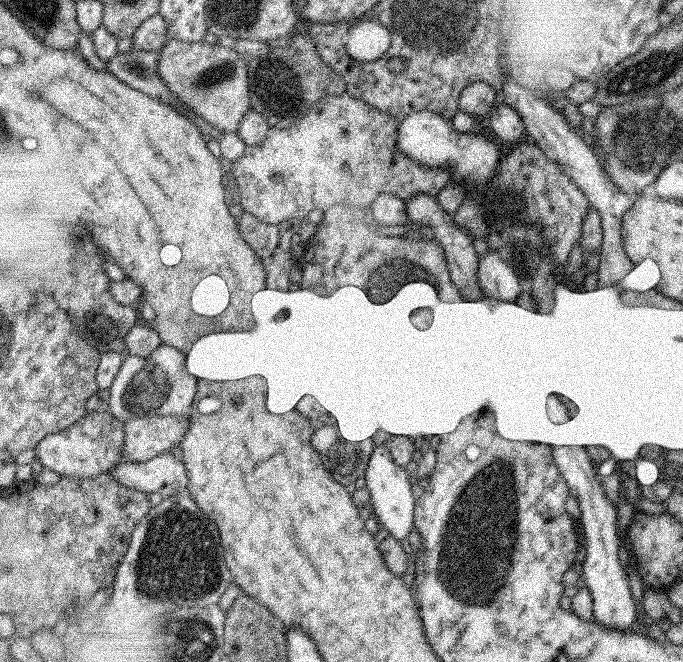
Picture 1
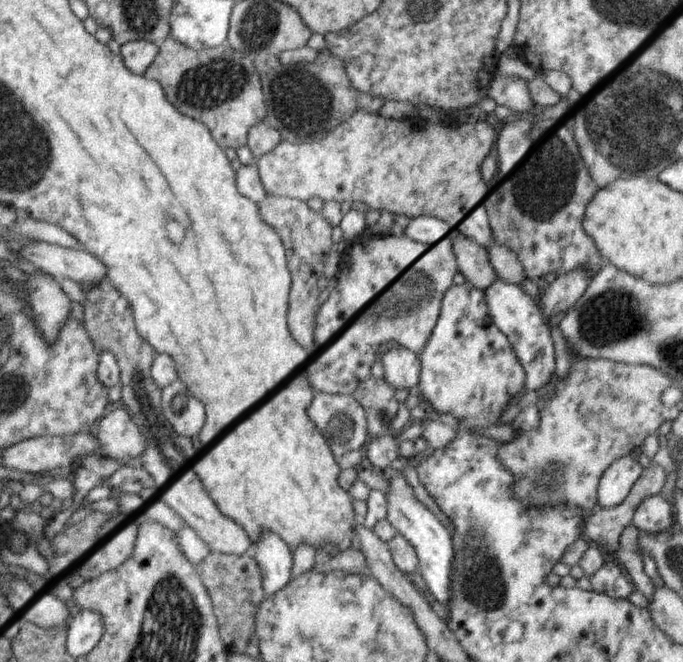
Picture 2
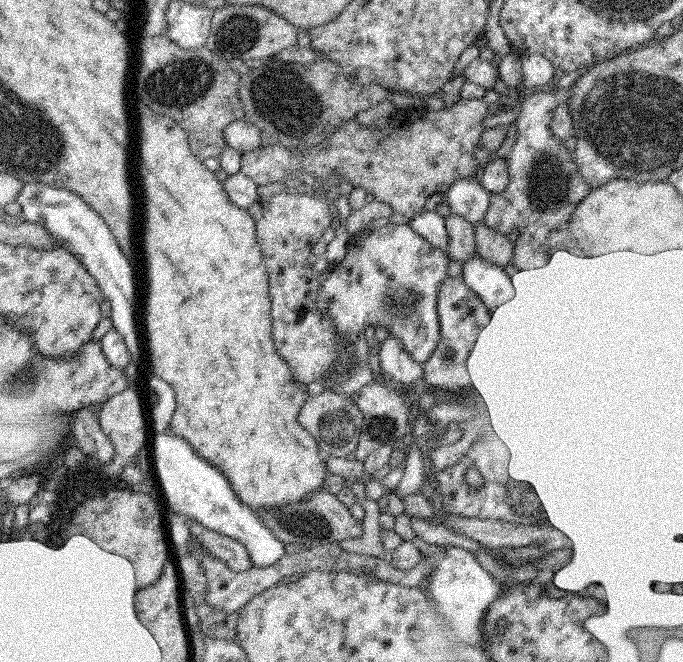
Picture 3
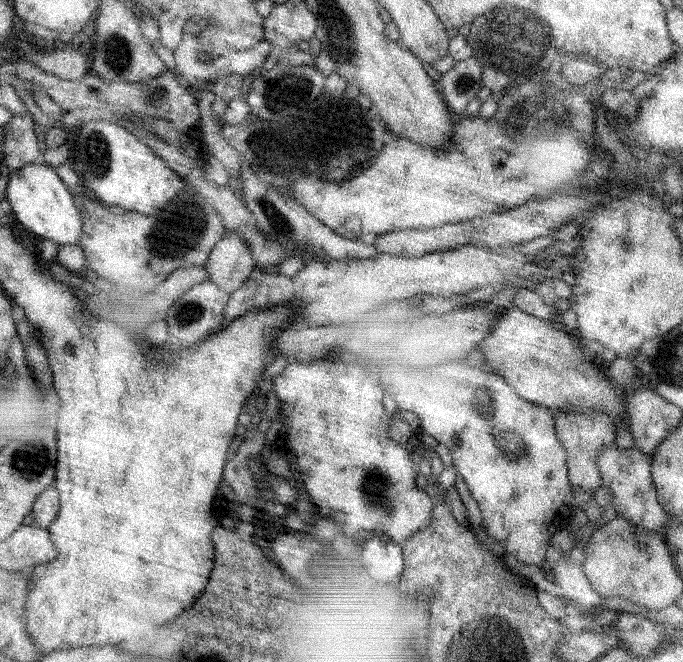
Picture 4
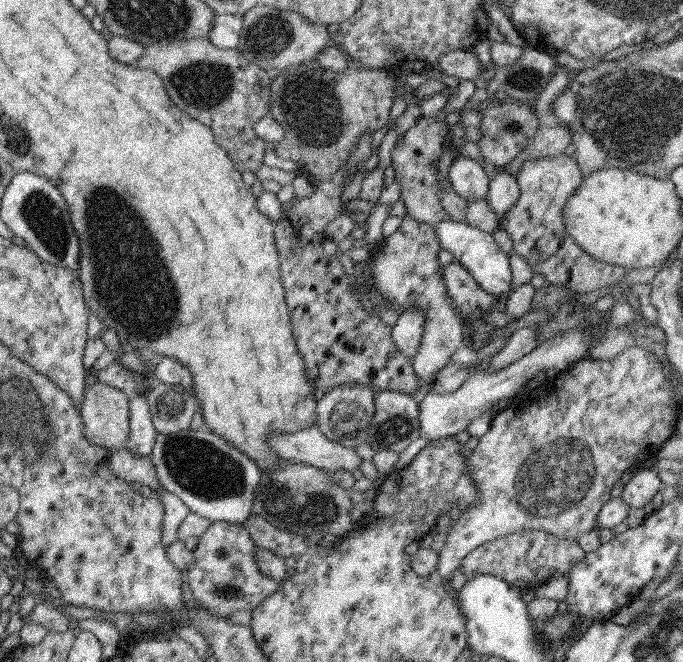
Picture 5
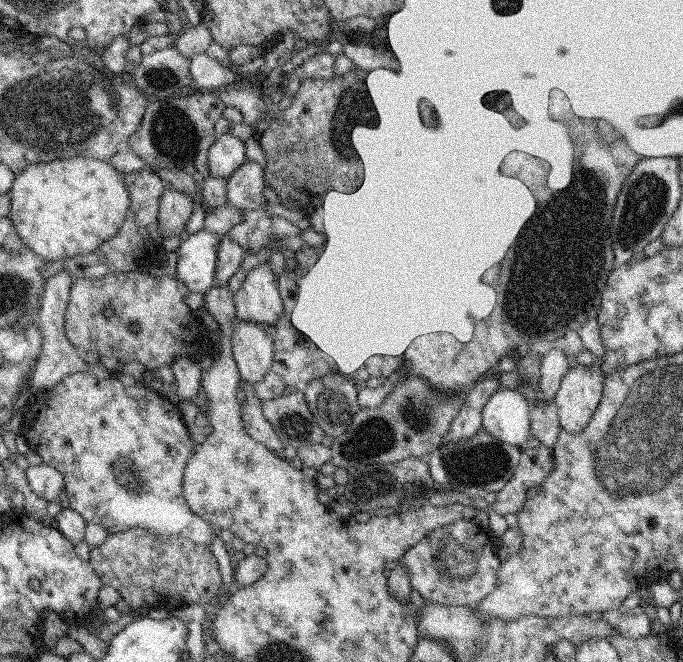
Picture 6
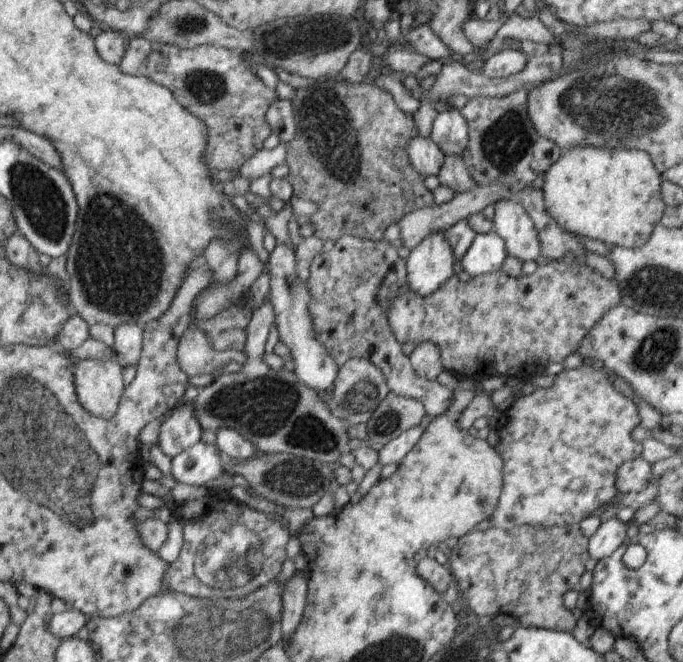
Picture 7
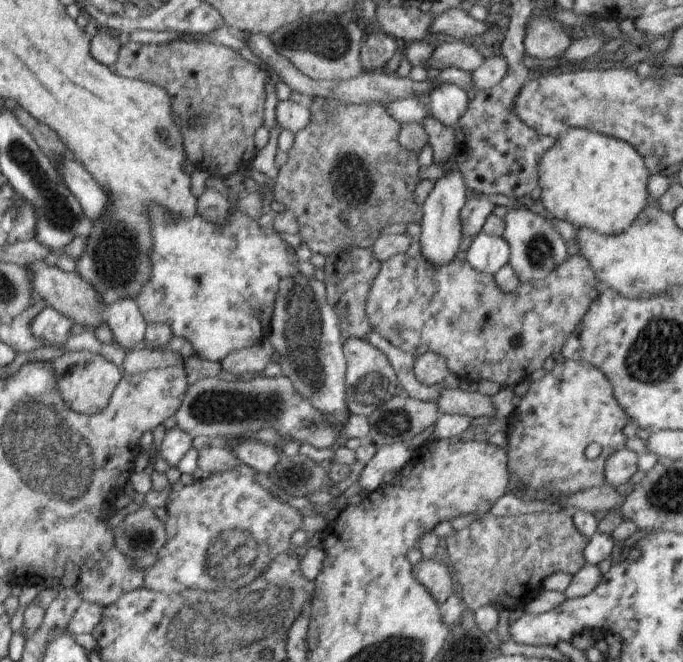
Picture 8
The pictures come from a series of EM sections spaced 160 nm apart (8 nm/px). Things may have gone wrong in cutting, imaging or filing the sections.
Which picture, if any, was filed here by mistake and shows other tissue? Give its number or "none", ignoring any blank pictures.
4

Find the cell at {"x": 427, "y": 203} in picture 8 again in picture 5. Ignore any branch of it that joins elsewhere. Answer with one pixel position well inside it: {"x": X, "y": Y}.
{"x": 408, "y": 331}

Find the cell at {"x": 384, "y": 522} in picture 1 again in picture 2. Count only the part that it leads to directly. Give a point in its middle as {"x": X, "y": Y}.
{"x": 430, "y": 539}

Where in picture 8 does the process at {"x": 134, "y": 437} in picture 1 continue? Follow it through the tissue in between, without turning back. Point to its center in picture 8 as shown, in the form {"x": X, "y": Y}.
{"x": 86, "y": 381}

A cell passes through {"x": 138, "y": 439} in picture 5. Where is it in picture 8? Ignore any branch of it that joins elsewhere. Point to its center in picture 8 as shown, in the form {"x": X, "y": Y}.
{"x": 128, "y": 327}

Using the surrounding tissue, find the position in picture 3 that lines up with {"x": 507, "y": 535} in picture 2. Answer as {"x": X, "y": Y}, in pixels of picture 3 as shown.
{"x": 506, "y": 539}

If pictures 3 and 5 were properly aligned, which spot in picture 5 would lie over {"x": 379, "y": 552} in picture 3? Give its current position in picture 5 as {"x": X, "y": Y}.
{"x": 390, "y": 551}

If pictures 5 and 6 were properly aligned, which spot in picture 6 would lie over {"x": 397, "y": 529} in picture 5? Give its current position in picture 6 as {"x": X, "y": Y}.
{"x": 285, "y": 529}

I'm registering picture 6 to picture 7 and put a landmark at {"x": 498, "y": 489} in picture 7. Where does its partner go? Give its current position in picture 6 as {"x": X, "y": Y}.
{"x": 184, "y": 489}

